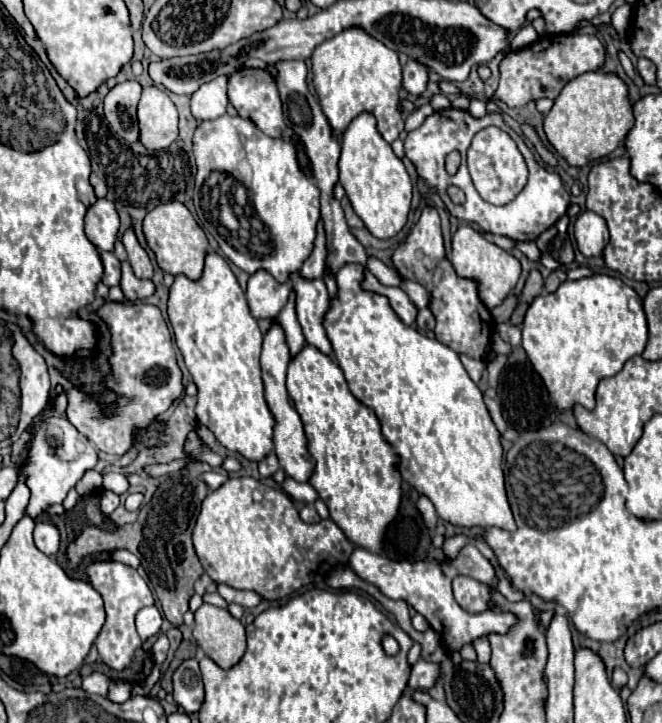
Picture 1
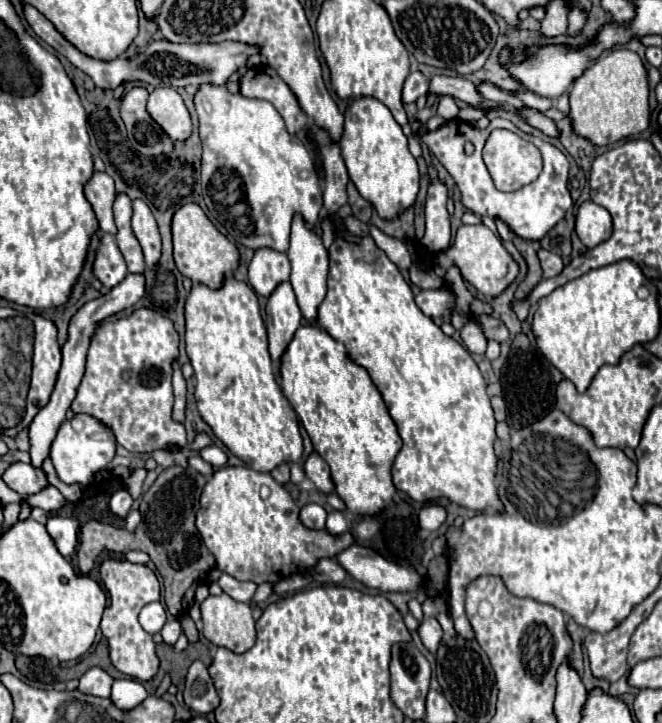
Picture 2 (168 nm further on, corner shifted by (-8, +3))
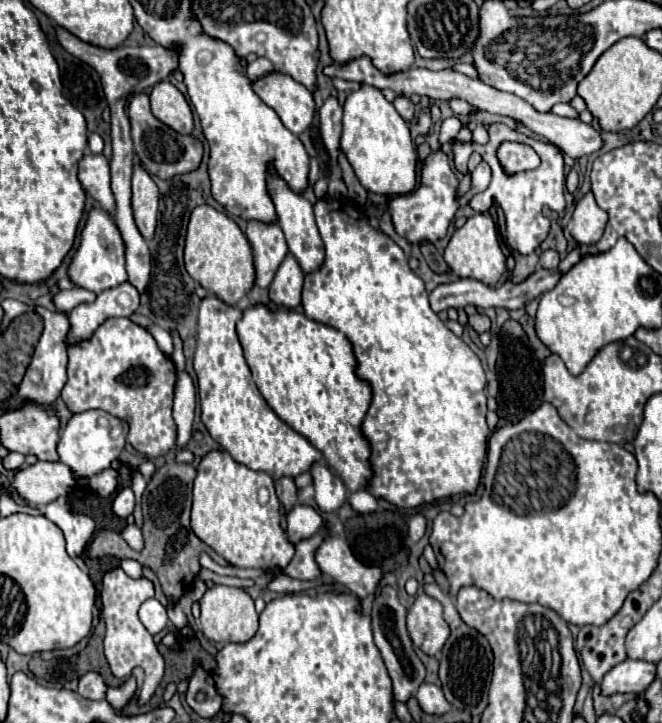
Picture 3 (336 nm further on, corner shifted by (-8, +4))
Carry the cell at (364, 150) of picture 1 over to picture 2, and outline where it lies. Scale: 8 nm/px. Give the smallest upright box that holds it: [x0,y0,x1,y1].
[341,98,419,220]

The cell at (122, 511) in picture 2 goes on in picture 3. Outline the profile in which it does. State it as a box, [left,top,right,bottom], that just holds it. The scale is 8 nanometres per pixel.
[113,487,135,519]

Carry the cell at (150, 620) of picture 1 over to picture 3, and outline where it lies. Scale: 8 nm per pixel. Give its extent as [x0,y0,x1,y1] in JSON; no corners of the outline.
[139,599,169,635]

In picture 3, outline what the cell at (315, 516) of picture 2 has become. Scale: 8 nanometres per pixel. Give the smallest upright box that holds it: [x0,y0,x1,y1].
[287,505,323,543]

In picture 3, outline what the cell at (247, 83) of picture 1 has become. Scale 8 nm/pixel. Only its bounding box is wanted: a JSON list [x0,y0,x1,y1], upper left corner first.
[253,73,315,133]

